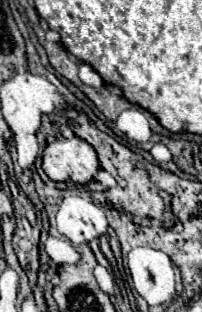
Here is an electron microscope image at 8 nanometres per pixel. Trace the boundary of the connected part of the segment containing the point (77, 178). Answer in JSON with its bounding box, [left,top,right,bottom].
[42,136,100,184]

